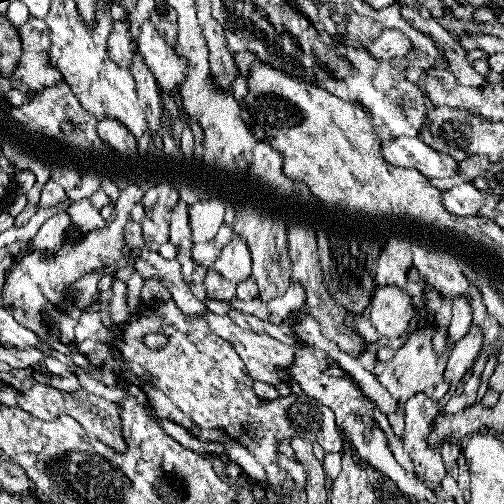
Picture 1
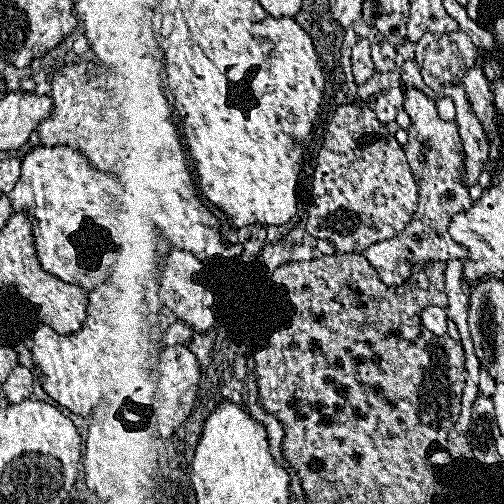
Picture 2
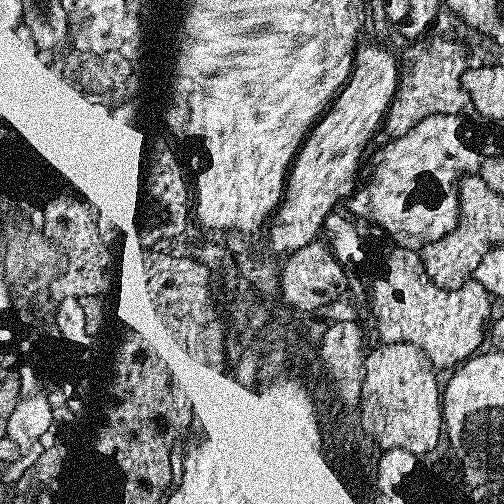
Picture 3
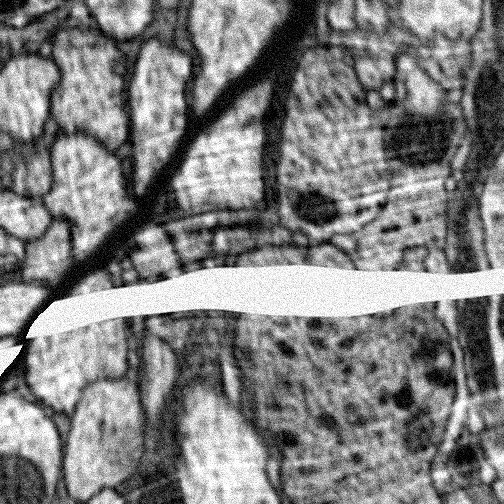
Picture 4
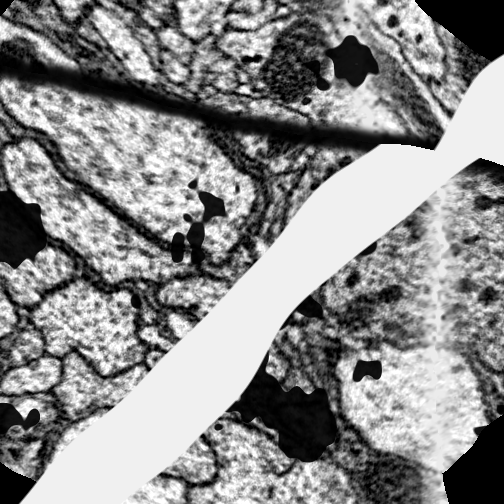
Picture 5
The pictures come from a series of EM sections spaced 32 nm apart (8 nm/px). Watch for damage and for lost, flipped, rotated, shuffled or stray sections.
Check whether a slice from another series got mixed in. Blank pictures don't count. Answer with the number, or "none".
1

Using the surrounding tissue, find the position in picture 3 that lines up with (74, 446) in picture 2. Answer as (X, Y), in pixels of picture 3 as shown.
(450, 400)

